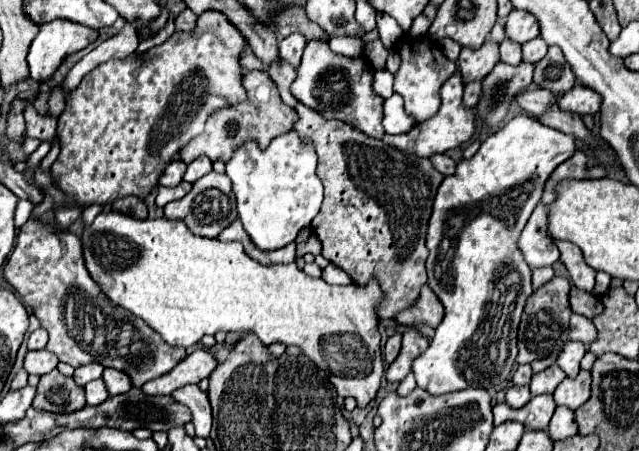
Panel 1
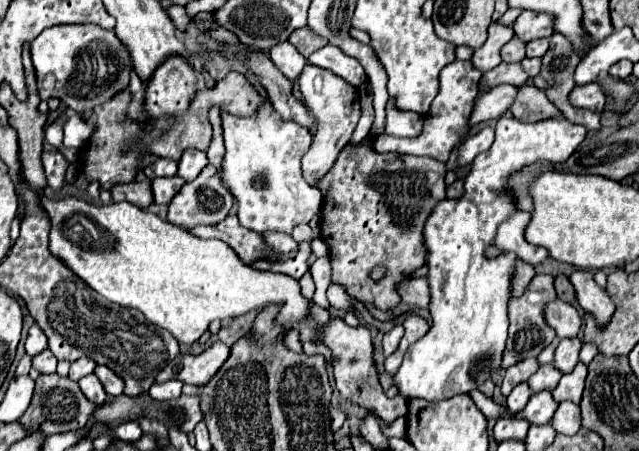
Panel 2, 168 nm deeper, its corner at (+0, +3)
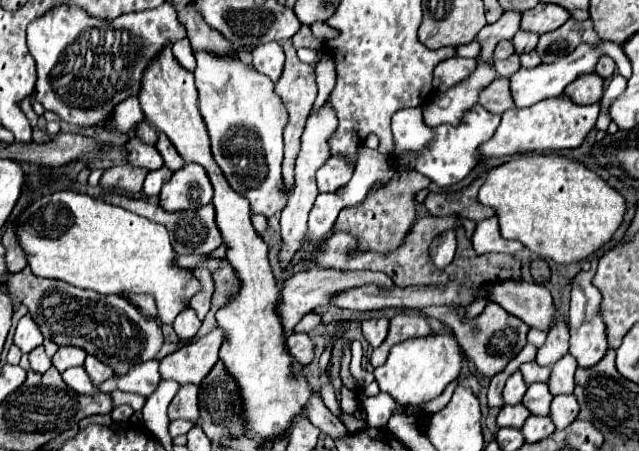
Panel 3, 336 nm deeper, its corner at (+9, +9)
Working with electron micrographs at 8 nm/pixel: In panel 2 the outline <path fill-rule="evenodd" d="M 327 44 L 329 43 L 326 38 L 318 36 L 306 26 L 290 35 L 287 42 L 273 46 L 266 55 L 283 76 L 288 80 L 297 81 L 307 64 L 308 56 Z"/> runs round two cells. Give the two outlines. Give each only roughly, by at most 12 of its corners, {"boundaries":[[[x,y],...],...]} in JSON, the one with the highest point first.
{"boundaries":[[[308,26],[295,31],[287,42],[306,59],[329,44]],[[289,42],[276,44],[266,55],[275,68],[297,81],[307,59]]]}

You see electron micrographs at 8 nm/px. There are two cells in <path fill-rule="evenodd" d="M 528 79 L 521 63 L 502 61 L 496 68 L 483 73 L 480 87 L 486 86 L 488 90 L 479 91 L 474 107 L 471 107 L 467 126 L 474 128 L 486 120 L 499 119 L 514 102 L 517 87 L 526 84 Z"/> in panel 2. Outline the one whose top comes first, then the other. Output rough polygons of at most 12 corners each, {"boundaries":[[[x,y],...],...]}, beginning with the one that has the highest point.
{"boundaries":[[[502,61],[483,73],[480,87],[528,82],[521,63]],[[517,87],[480,90],[467,126],[499,119],[514,102]]]}

